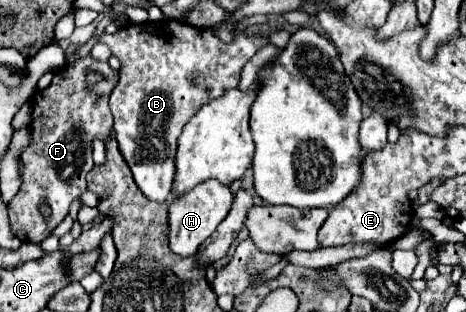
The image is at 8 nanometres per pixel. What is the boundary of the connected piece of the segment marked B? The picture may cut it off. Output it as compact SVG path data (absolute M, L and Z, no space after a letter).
M146 21L146 23L140 23L140 25L128 23L128 25L124 25L124 27L118 27L118 31L112 33L112 35L104 33L100 39L102 39L102 41L110 47L110 51L112 51L116 57L120 57L120 61L122 61L122 67L120 67L120 83L116 85L116 89L114 89L112 95L110 95L110 111L112 111L114 121L116 121L116 123L114 123L114 133L116 133L116 141L118 141L120 153L122 153L124 161L128 163L128 167L130 167L130 171L132 171L132 175L134 175L134 181L136 181L136 185L140 187L140 191L142 191L150 201L164 203L164 201L168 201L168 197L170 197L170 193L172 193L172 177L176 175L176 159L174 159L174 157L176 157L176 141L178 141L178 137L180 137L184 125L192 119L192 115L196 115L196 111L198 111L204 103L208 103L208 101L214 99L214 97L220 97L226 89L232 89L232 87L238 85L242 67L252 59L252 55L254 55L258 49L262 49L266 43L270 43L270 41L268 41L268 35L262 33L262 35L252 35L252 37L248 37L244 31L236 29L232 43L224 43L224 41L220 41L220 39L216 37L214 29L196 29L196 27L192 27L192 25L184 23L184 21L158 21L158 23Z

